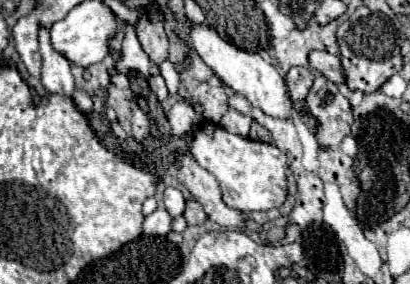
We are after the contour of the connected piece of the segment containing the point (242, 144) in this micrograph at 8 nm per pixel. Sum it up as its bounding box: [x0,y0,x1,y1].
[189,122,287,212]

